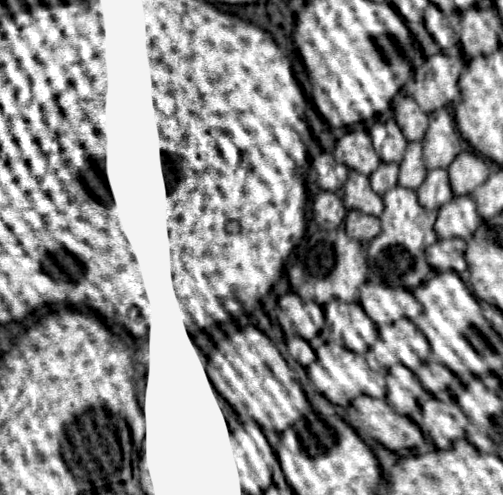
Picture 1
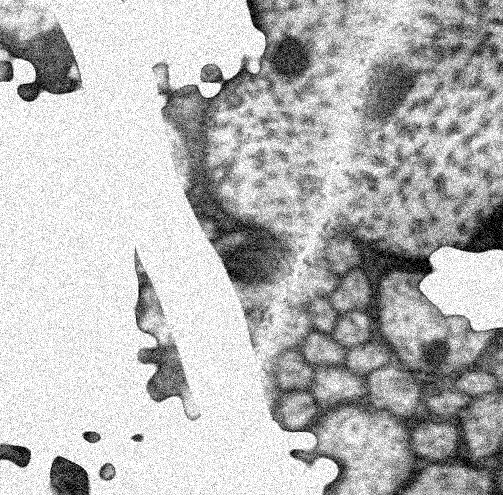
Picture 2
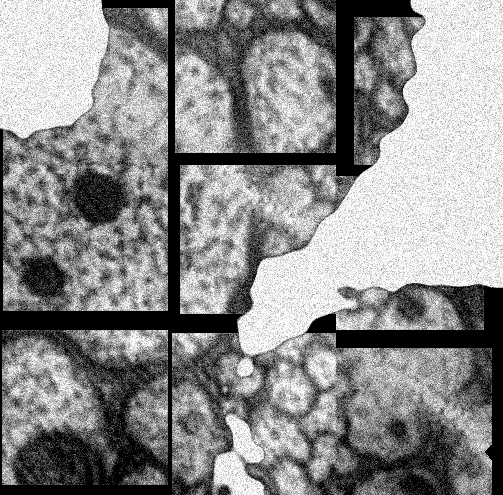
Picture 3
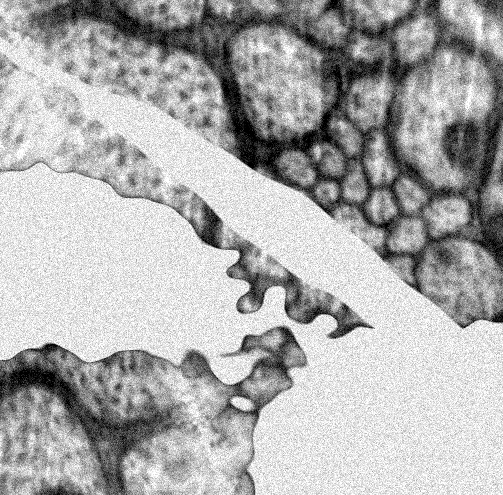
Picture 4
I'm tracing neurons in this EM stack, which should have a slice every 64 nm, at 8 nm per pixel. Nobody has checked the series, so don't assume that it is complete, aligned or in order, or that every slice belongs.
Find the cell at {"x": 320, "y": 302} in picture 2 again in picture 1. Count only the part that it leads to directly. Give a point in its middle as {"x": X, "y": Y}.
{"x": 387, "y": 176}

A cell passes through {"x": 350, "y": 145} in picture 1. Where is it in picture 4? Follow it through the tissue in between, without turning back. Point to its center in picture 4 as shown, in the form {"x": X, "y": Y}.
{"x": 296, "y": 168}

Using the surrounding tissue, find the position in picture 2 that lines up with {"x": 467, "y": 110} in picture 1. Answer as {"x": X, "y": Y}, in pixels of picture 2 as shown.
{"x": 356, "y": 417}

